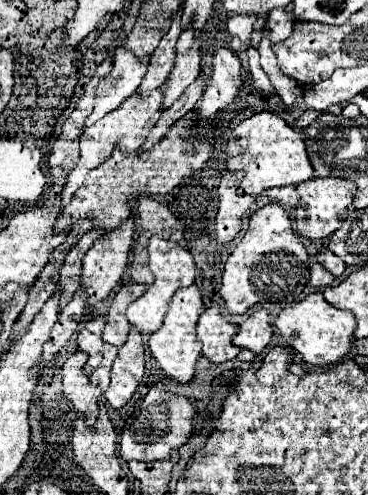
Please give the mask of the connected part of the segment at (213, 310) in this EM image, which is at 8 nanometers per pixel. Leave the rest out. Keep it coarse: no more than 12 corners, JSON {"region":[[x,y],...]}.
{"region":[[209,307],[197,323],[197,339],[211,363],[239,355],[233,347],[237,325],[219,307]]}

